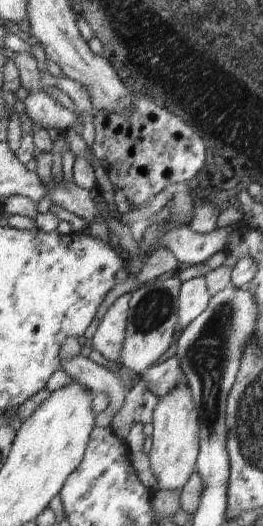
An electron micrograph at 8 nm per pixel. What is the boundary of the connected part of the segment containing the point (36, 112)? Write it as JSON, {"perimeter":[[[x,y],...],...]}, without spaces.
{"perimeter":[[[44,89],[28,92],[23,102],[28,117],[46,130],[55,128],[60,132],[65,132],[79,124],[76,114],[52,100]]]}

